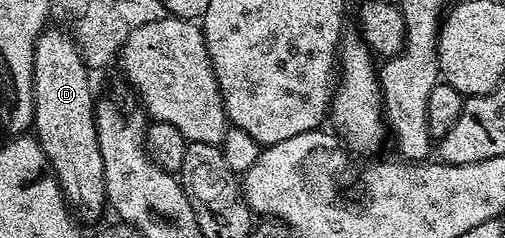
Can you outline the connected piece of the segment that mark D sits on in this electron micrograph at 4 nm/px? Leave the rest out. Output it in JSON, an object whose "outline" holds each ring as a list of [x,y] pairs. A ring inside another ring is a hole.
{"outline":[[[66,30],[39,32],[39,40],[33,53],[33,97],[35,98],[34,138],[39,140],[55,179],[74,214],[80,220],[95,219],[108,206],[105,193],[105,161],[101,161],[101,145],[97,141],[95,128],[95,100],[91,95],[89,68],[83,61],[83,54],[75,44],[74,38]]]}

